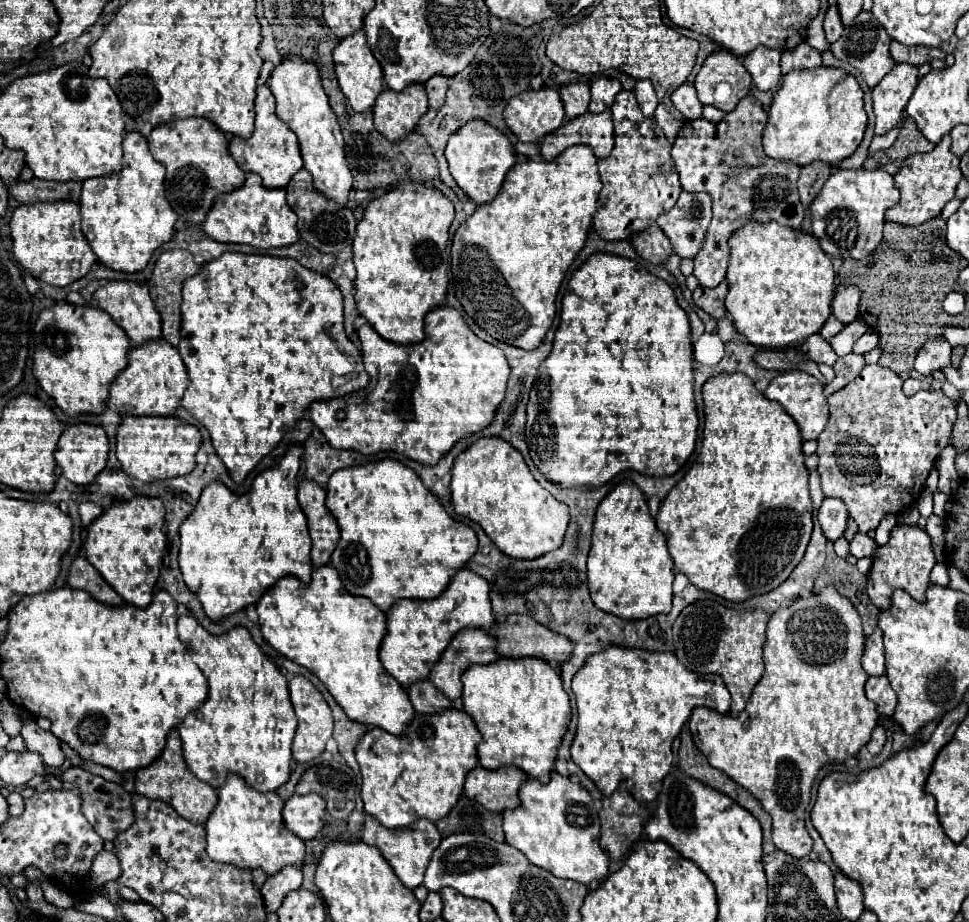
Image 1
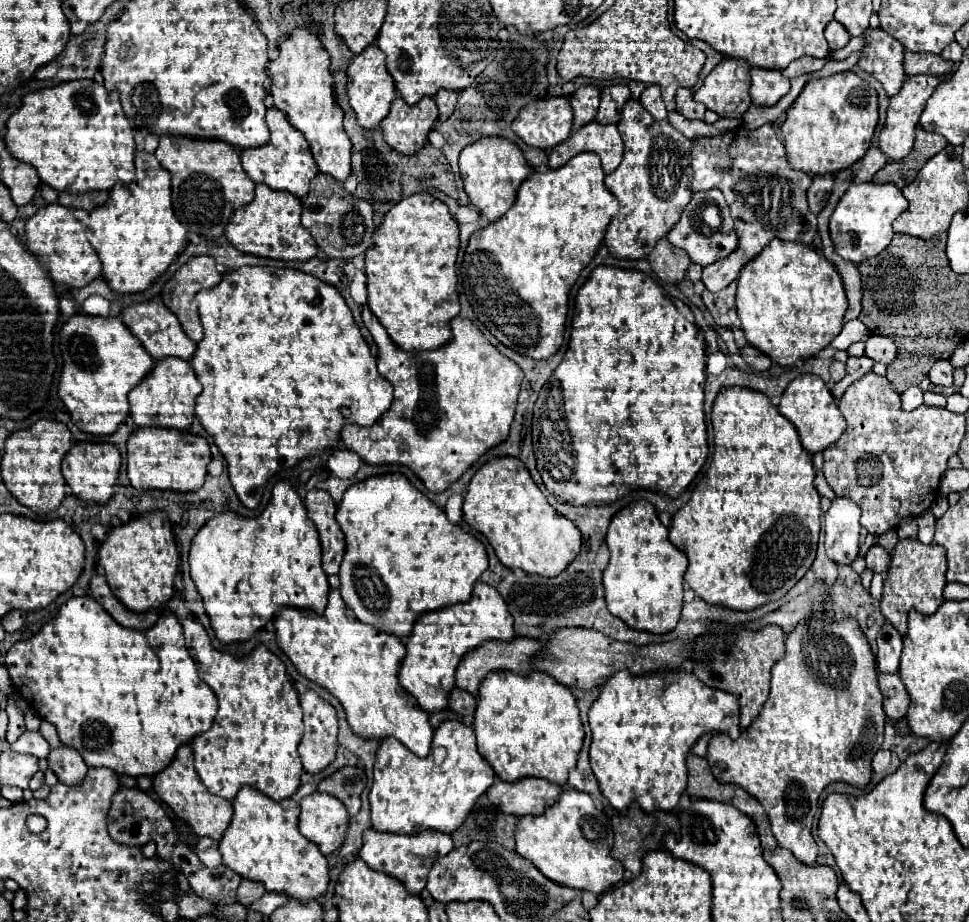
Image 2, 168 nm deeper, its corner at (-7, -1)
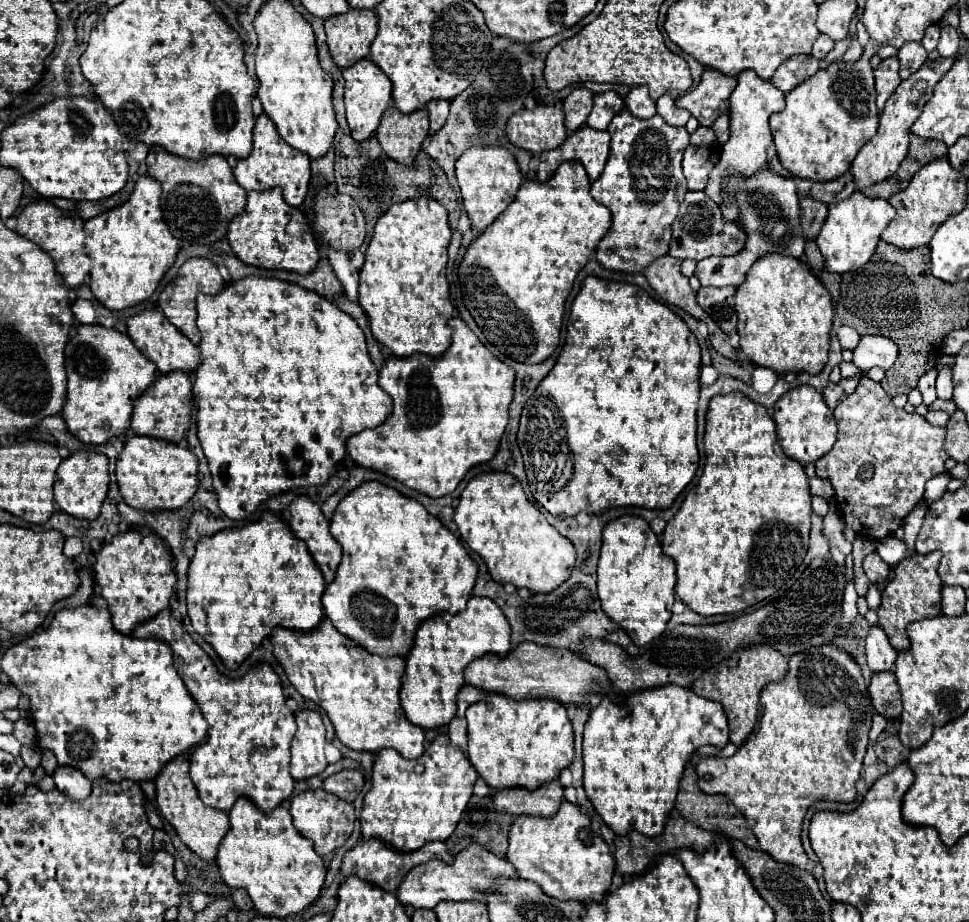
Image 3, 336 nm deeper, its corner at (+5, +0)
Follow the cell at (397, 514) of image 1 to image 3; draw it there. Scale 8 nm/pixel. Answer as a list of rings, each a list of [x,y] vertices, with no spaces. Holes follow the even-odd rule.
[[[364,482],[358,486],[338,504],[330,522],[330,534],[342,546],[342,562],[338,566],[336,578],[326,586],[322,604],[336,630],[370,654],[384,658],[406,658],[414,646],[416,630],[426,618],[438,616],[442,612],[458,614],[472,598],[472,588],[478,578],[476,562],[470,558],[460,540],[436,516],[428,514],[420,502],[400,494],[394,488],[388,488],[380,482]]]

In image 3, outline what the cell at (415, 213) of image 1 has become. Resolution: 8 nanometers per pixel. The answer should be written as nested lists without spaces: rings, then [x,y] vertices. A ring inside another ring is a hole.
[[[416,198],[416,200],[394,204],[376,222],[374,238],[368,246],[366,262],[360,270],[358,302],[370,320],[374,338],[398,358],[412,356],[414,352],[438,358],[450,346],[452,330],[448,328],[448,320],[454,316],[454,306],[450,302],[448,280],[446,280],[450,238],[452,238],[452,230],[448,226],[448,212],[440,202],[432,198]]]

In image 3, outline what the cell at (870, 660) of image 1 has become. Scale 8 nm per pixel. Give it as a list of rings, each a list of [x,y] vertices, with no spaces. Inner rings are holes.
[[[872,626],[866,638],[866,656],[872,672],[886,672],[894,668],[898,652],[890,646],[888,636],[880,626]]]

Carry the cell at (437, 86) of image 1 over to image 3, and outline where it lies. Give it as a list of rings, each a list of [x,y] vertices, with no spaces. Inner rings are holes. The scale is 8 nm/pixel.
[[[436,100],[436,102],[430,102],[428,104],[428,112],[430,112],[430,132],[436,134],[446,118],[448,118],[448,112],[450,112],[450,102],[448,100]]]

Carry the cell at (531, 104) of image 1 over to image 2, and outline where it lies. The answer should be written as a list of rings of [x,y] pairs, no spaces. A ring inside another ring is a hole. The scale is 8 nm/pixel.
[[[566,97],[536,99],[520,109],[512,131],[530,147],[552,149],[572,133],[572,107]]]

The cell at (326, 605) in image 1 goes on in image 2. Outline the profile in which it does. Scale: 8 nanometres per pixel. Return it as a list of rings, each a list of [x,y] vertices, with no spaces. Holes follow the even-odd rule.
[[[330,589],[324,613],[282,607],[274,617],[274,627],[278,647],[296,665],[300,675],[326,687],[342,703],[352,731],[366,739],[396,737],[418,757],[430,753],[432,727],[428,713],[396,679],[406,651],[400,637],[360,623],[352,609],[346,607],[340,589]]]

